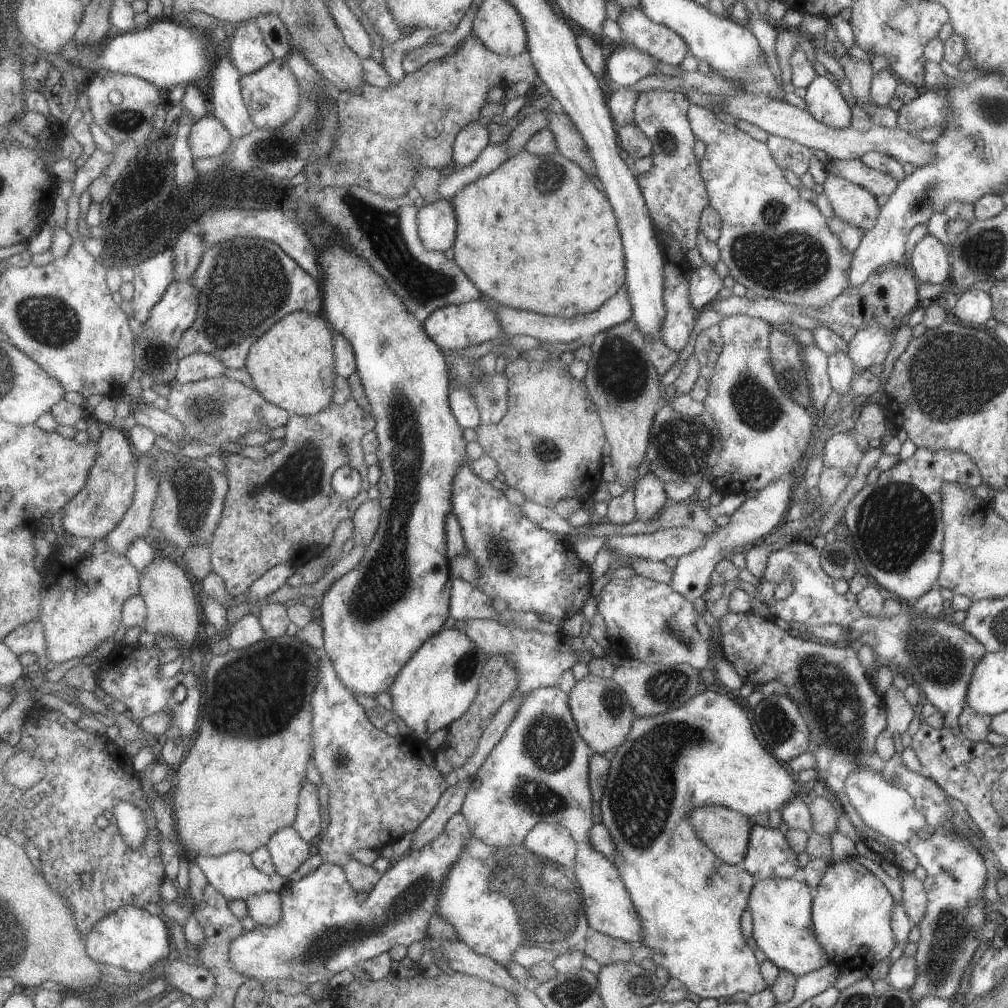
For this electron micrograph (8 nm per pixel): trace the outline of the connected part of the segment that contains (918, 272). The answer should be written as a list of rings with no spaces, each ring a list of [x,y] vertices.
[[[927,234],[914,246],[912,268],[918,283],[949,284],[951,277],[951,256],[943,243],[932,234]]]

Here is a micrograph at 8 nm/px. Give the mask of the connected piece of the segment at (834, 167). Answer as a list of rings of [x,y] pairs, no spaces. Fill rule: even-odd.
[[[830,157],[824,161],[820,160],[820,162],[828,176],[839,176],[854,182],[875,197],[882,194],[886,194],[886,196],[892,194],[899,183],[892,176],[866,166],[860,159],[837,160]]]

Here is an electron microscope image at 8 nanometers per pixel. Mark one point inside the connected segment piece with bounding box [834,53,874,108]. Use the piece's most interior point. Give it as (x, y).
(859, 73)

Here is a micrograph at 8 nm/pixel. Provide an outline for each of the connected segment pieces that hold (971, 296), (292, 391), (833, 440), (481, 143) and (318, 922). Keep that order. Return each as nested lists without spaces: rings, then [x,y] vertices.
[[[968,288],[962,291],[951,316],[968,324],[985,324],[993,316],[992,298],[984,290]]]
[[[297,311],[290,314],[285,320],[276,324],[253,347],[247,368],[254,378],[254,386],[263,396],[266,396],[269,402],[292,414],[313,416],[325,412],[335,402],[337,381],[340,378],[337,372],[335,332],[336,330],[324,313],[313,314],[307,311]]]
[[[850,433],[836,434],[828,439],[824,449],[824,465],[841,469],[857,467],[863,458],[863,452],[857,444],[856,438]]]
[[[480,122],[469,124],[465,130],[461,132],[461,135],[458,136],[454,164],[458,168],[474,164],[490,145],[490,127],[480,124]]]
[[[464,813],[454,816],[446,831],[423,850],[410,851],[398,860],[398,864],[379,881],[369,898],[362,902],[359,891],[349,880],[344,866],[325,863],[313,874],[304,877],[300,882],[287,882],[283,897],[283,920],[275,926],[260,925],[252,931],[240,936],[231,947],[233,966],[250,979],[266,984],[277,980],[296,980],[318,987],[324,980],[332,980],[336,974],[344,970],[356,969],[360,964],[373,960],[394,948],[405,945],[412,946],[414,942],[427,940],[428,926],[439,912],[442,892],[447,881],[463,858],[467,850],[467,841],[477,841],[470,822]]]

